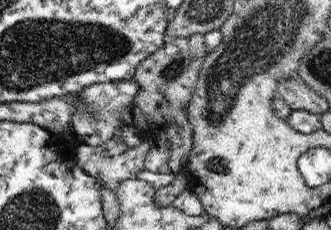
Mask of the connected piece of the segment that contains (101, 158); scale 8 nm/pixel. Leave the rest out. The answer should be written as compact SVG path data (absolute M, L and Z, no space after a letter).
M141 143L123 153L108 156L102 145L79 144L77 158L83 170L102 181L107 189L115 191L120 181L137 179L137 174L144 170L145 155L149 150L147 143Z

